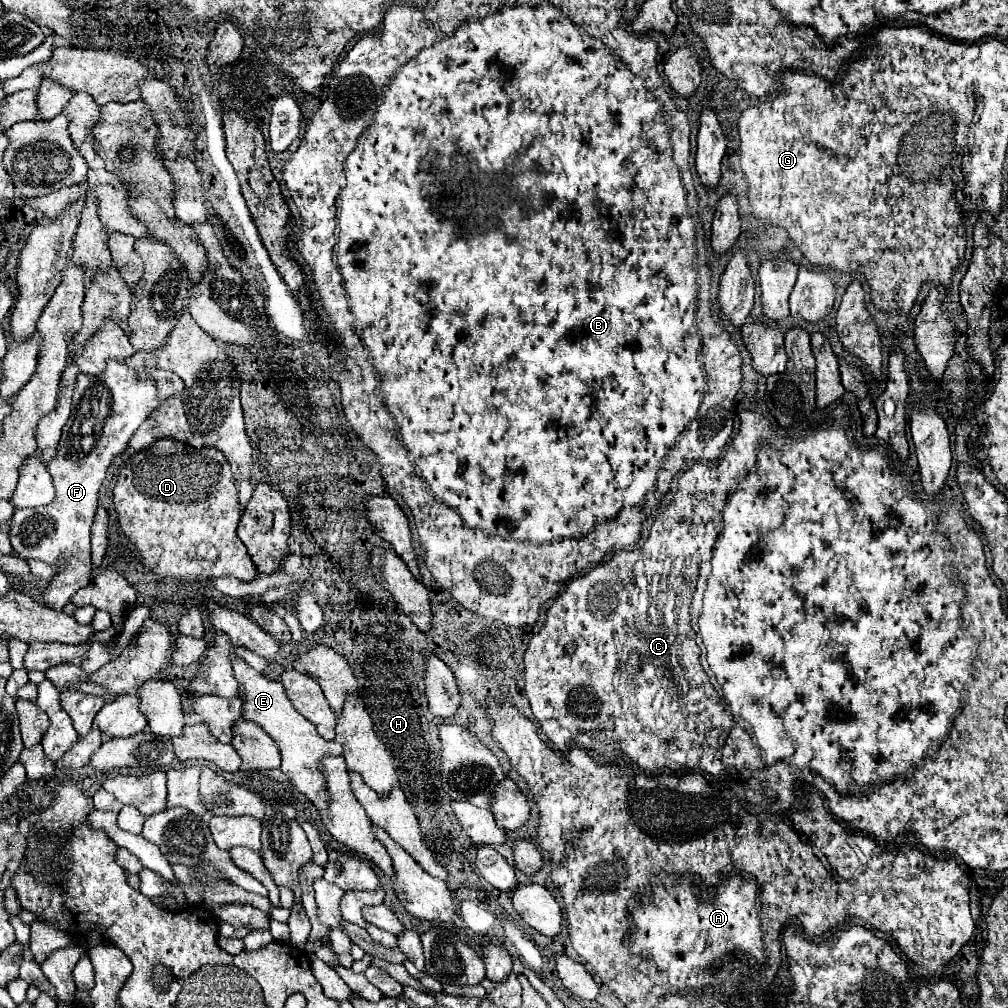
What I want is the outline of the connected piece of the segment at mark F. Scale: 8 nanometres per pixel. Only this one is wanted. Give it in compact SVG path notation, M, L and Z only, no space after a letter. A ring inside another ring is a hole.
M108 362L106 372L98 376L76 376L72 416L62 430L58 454L48 464L56 491L54 502L40 508L16 510L10 532L12 546L20 558L42 560L60 568L52 578L52 586L56 586L52 596L60 600L44 602L46 606L62 610L74 592L90 584L90 526L98 506L98 490L114 456L124 452L130 436L158 406L154 382L138 380L134 370L124 362Z

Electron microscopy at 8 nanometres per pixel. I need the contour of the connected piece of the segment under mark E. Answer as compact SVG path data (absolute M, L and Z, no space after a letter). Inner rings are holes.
M232 654L232 672L234 672L234 678L240 684L238 686L240 688L238 698L242 700L242 718L256 722L278 744L280 754L282 754L280 770L292 780L292 784L318 810L328 808L328 794L324 792L324 780L322 780L320 770L318 770L318 760L320 760L320 756L326 756L326 754L342 754L342 746L336 740L326 742L316 732L316 726L294 710L294 706L290 704L290 700L288 700L288 696L286 696L280 682L274 682L268 676L256 672L250 664L246 664L236 654Z

